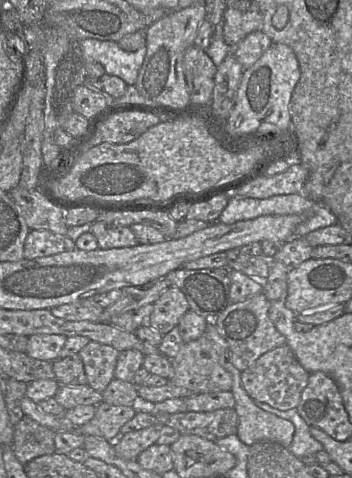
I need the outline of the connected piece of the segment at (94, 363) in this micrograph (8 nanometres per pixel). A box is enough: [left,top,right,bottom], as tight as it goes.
[79,341,119,393]

